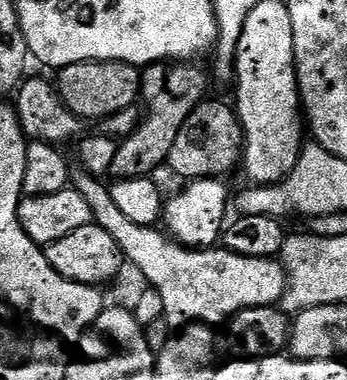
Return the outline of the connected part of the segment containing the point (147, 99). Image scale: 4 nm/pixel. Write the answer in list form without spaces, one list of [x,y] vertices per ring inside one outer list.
[[[156,63],[146,66],[141,73],[141,101],[147,104],[141,113],[141,120],[135,126],[134,131],[119,141],[117,159],[113,159],[113,167],[110,176],[115,179],[141,179],[150,177],[156,171],[154,169],[164,168],[169,159],[169,151],[173,151],[173,143],[177,140],[177,131],[189,119],[189,115],[198,105],[203,104],[207,93],[207,77],[195,66],[195,63]]]

